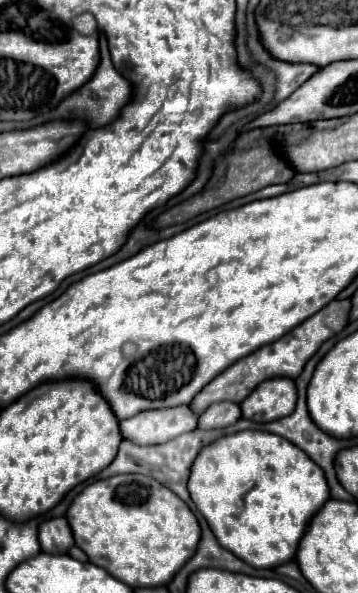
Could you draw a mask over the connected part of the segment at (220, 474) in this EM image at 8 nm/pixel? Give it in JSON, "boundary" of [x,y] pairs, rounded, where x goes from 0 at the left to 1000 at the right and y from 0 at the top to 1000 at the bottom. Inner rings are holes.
{"boundary":[[[721,725],[637,732],[575,752],[575,759],[564,759],[564,766],[553,766],[542,776],[525,826],[547,857],[581,877],[609,914],[709,958],[771,958],[821,944],[866,877],[922,843],[922,823],[905,793],[877,782],[866,769],[855,769],[799,739]]]}

